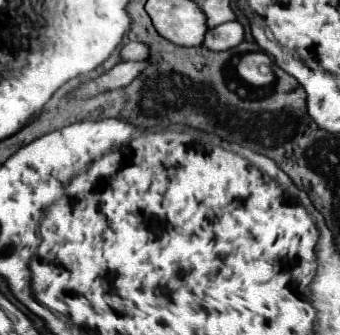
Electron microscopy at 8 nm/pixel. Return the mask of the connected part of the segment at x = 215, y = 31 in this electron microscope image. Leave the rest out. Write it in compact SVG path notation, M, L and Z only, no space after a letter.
M228 21L224 25L212 27L208 31L208 37L204 39L204 45L212 51L226 51L244 41L244 27L238 21Z

